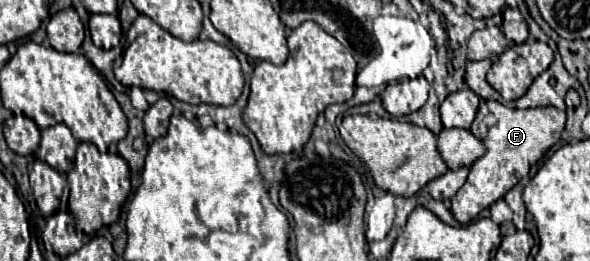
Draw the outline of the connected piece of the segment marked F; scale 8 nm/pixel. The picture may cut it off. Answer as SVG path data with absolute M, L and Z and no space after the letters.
M483 100L471 126L471 132L485 144L487 152L483 154L483 158L477 158L473 162L467 182L451 198L453 216L461 224L467 224L481 210L503 198L525 174L529 174L531 166L537 164L547 154L547 150L561 138L563 128L565 112L555 106L517 110L495 100Z

